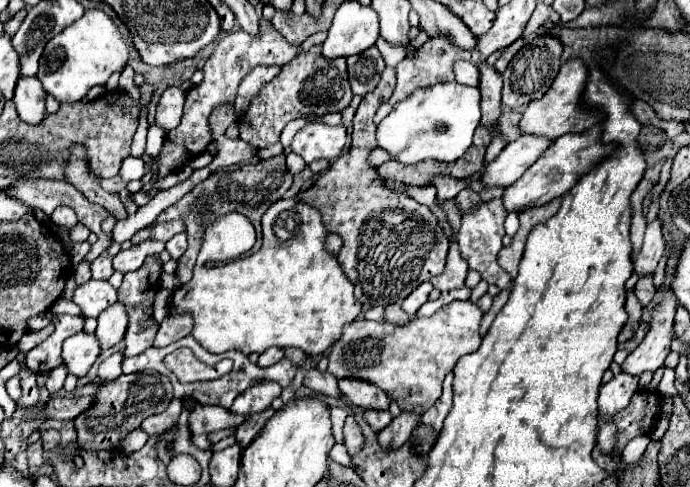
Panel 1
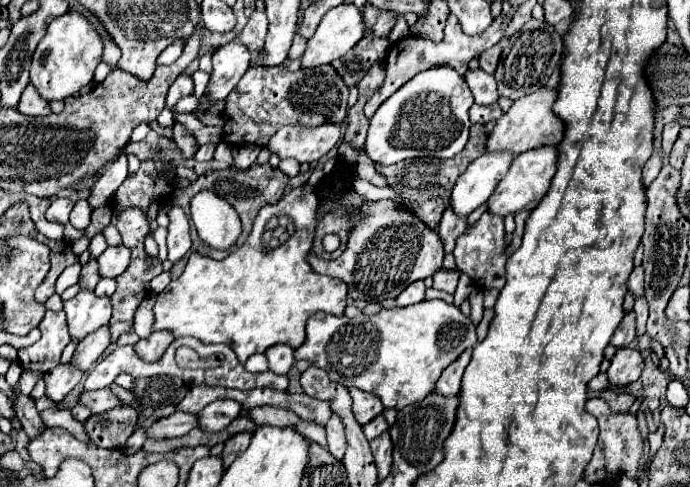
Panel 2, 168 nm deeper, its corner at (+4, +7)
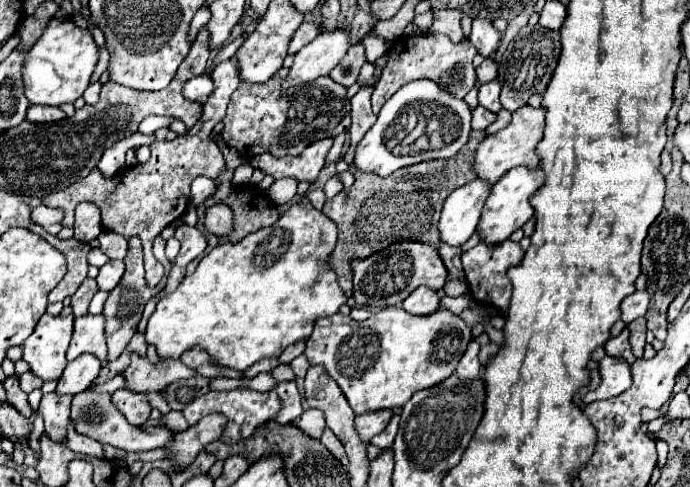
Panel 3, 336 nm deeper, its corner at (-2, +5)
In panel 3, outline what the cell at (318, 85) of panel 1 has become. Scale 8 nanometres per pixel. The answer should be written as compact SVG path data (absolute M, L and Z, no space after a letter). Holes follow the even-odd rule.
M283 67L265 83L243 81L231 95L223 119L223 141L243 157L253 157L263 151L271 155L301 155L307 145L349 131L351 103L347 99L347 87L335 83L331 77L321 77L283 91L281 85L287 73L289 69Z

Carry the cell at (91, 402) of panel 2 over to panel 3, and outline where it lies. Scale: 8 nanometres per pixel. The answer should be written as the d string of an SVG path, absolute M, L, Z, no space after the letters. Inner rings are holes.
M121 389L111 395L111 401L123 413L123 417L127 417L129 423L133 423L133 425L143 425L149 419L151 405L147 403L145 395L141 395L141 393Z

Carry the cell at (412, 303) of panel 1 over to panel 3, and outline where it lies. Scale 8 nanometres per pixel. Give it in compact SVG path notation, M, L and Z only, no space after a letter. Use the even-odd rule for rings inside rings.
M421 285L403 301L403 309L411 315L429 315L439 309L439 295L437 291Z

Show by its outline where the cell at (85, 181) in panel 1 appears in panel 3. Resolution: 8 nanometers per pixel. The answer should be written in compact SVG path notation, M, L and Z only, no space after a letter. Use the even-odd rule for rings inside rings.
M161 235L155 239L153 251L155 251L155 257L159 257L159 261L163 263L165 274L157 286L149 287L149 285L145 283L141 239L139 239L139 237L131 237L131 239L129 239L129 251L127 251L127 257L125 257L125 267L127 267L127 269L125 269L125 275L123 275L119 287L115 287L115 289L109 293L109 297L107 297L107 301L105 301L105 309L103 309L103 315L105 315L105 319L107 319L107 323L105 323L105 339L107 339L107 347L109 347L107 361L115 361L115 359L123 353L123 349L129 345L131 337L133 337L135 331L137 331L137 325L139 325L139 321L141 321L145 303L147 303L155 293L159 293L166 285L165 280L171 270L171 263L169 263L169 259L165 257L165 239L163 239Z

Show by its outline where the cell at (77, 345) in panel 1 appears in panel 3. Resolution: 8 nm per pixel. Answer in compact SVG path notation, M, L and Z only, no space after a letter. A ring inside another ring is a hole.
M57 393L43 395L39 411L45 419L45 431L47 435L51 435L51 439L65 441L71 401L73 401L73 395L57 395Z

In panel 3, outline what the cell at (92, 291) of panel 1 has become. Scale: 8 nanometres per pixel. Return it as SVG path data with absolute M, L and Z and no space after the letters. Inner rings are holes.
M81 315L75 317L75 331L67 351L67 359L75 359L81 353L93 353L105 365L107 345L105 345L105 317L103 315Z

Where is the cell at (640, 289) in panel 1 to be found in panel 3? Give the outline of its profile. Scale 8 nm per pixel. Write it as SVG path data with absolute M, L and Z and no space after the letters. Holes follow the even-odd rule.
M639 317L639 319L631 321L629 331L631 331L631 349L633 349L635 357L641 359L643 357L643 347L645 347L645 335L647 335L645 317Z

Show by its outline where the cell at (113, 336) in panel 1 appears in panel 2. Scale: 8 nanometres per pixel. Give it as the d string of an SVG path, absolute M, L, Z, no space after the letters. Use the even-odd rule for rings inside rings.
M105 325L105 327L101 327L99 331L87 335L87 337L77 345L77 349L75 349L75 353L73 353L73 359L71 359L71 365L75 365L79 371L87 373L87 371L95 365L95 361L103 355L103 351L107 349L109 343L111 343L111 341L109 341L109 329L107 329L107 325Z

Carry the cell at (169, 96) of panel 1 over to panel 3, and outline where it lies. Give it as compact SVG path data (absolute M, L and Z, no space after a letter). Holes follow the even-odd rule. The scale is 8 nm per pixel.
M205 73L189 79L183 85L183 97L189 99L189 101L197 101L197 103L205 103L207 97L211 95L211 91L213 91L213 81Z

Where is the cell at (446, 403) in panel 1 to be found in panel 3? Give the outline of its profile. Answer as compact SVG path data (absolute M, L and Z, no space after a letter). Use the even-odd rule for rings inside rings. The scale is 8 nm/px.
M473 341L473 343L467 347L465 355L461 357L461 361L459 361L459 365L457 365L455 375L457 375L459 379L477 379L477 377L481 375L481 363L479 363L479 359L477 359L477 353L479 353L479 345Z

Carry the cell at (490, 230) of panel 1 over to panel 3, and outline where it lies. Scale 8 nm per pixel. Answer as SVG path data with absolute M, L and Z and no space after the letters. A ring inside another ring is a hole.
M505 239L503 243L497 243L497 245L489 245L489 243L479 241L479 245L475 245L467 253L463 253L461 259L463 259L463 269L465 269L465 279L469 283L469 291L471 291L471 279L473 279L471 295L479 303L493 305L501 313L507 313L509 297L511 297L511 281L507 277L507 269L523 259L523 249L519 247L519 243L515 243L511 239Z

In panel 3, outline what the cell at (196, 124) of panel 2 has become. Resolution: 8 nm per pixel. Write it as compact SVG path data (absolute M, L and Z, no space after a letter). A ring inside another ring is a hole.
M149 116L138 127L138 132L144 135L152 135L156 130L169 127L175 118L169 116Z

